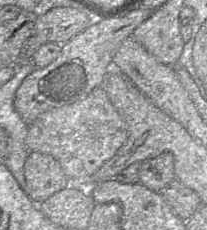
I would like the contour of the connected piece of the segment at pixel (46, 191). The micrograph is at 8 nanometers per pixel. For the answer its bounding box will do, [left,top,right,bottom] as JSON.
[25,152,71,204]

